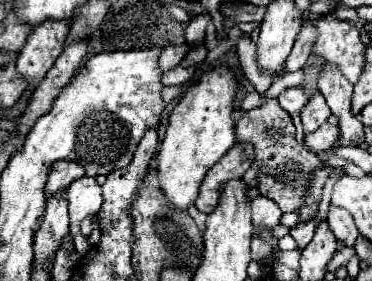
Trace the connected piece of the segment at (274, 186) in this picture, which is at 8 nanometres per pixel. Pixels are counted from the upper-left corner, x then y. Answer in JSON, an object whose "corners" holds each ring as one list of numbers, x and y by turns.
{"corners":[[275,98,267,100,261,108,245,112,239,118,237,140,255,144,255,164,259,164,259,192,277,202,281,212,295,212,303,202,303,194,307,192,309,176,323,164,317,154,299,146,291,116,279,106]]}

